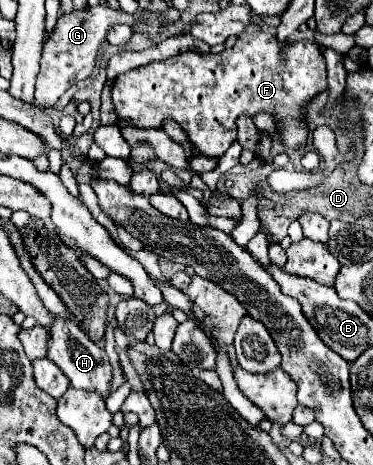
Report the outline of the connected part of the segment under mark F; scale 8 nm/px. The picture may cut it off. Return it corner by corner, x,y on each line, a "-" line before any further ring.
244,31
244,33
240,33
238,39
242,39
242,47
234,45
232,49
224,49
220,55
186,51
186,53
178,53
178,55
174,55
174,57
168,57
168,59
164,59
164,61
152,61
152,63
148,63
148,65
142,65
142,67
118,75
116,81
114,81
114,87
112,87
112,101
114,101
116,115
118,115
120,119
124,119
128,125
136,127
136,129
162,129
162,125
164,125
166,119
174,119
174,121
184,129
184,133
188,135
190,143
192,143
202,155
206,155
206,157
222,157
222,155
228,151
228,147
236,141
236,129
238,129
238,127
236,127
236,119
238,119
240,115
252,117
252,115
264,111
264,113
270,113
270,115
274,117
274,121
278,123
278,127
280,127
280,139
282,139
282,143
284,143
286,147
290,147
290,149
304,149
304,145
308,143
308,125
306,125
306,121
304,121
304,107
306,107
316,95
320,95
322,91
326,91
326,87
328,87
328,83
326,83
326,63
324,63
324,55
322,55
320,47
318,47
316,43
312,43
312,41
306,41
306,39
304,39
304,41
294,41
294,43
280,43
274,35
270,35
270,33
266,33
266,31

